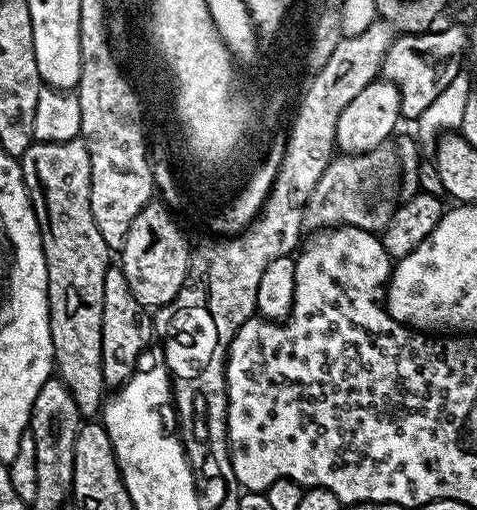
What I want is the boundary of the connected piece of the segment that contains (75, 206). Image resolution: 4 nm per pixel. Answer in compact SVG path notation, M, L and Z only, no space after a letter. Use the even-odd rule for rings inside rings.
M76 139L69 143L41 143L36 141L23 152L21 158L23 167L23 178L25 187L31 196L31 202L35 208L35 214L41 227L43 236L43 250L45 251L45 263L47 264L47 274L49 275L49 331L53 335L53 351L55 352L55 373L59 380L69 387L69 395L73 395L73 403L77 403L77 411L80 418L95 419L100 416L105 404L105 382L103 380L103 368L101 367L101 315L103 314L103 304L105 303L105 271L109 267L109 250L105 239L101 239L101 231L97 231L97 223L93 220L93 207L91 206L91 164L89 163L89 151L87 144L82 139Z

